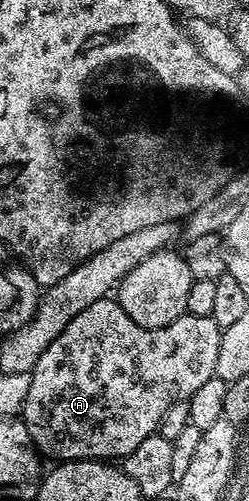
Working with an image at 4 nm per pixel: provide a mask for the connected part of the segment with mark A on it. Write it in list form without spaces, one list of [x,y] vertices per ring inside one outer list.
[[[116,299],[91,302],[91,306],[87,306],[83,314],[75,314],[67,330],[39,354],[39,362],[35,362],[29,376],[27,398],[19,416],[25,421],[34,448],[42,457],[50,456],[53,462],[117,462],[129,456],[143,438],[160,429],[163,414],[167,414],[175,402],[188,401],[203,382],[214,376],[221,329],[212,316],[188,314],[162,328],[144,328],[131,322]]]

